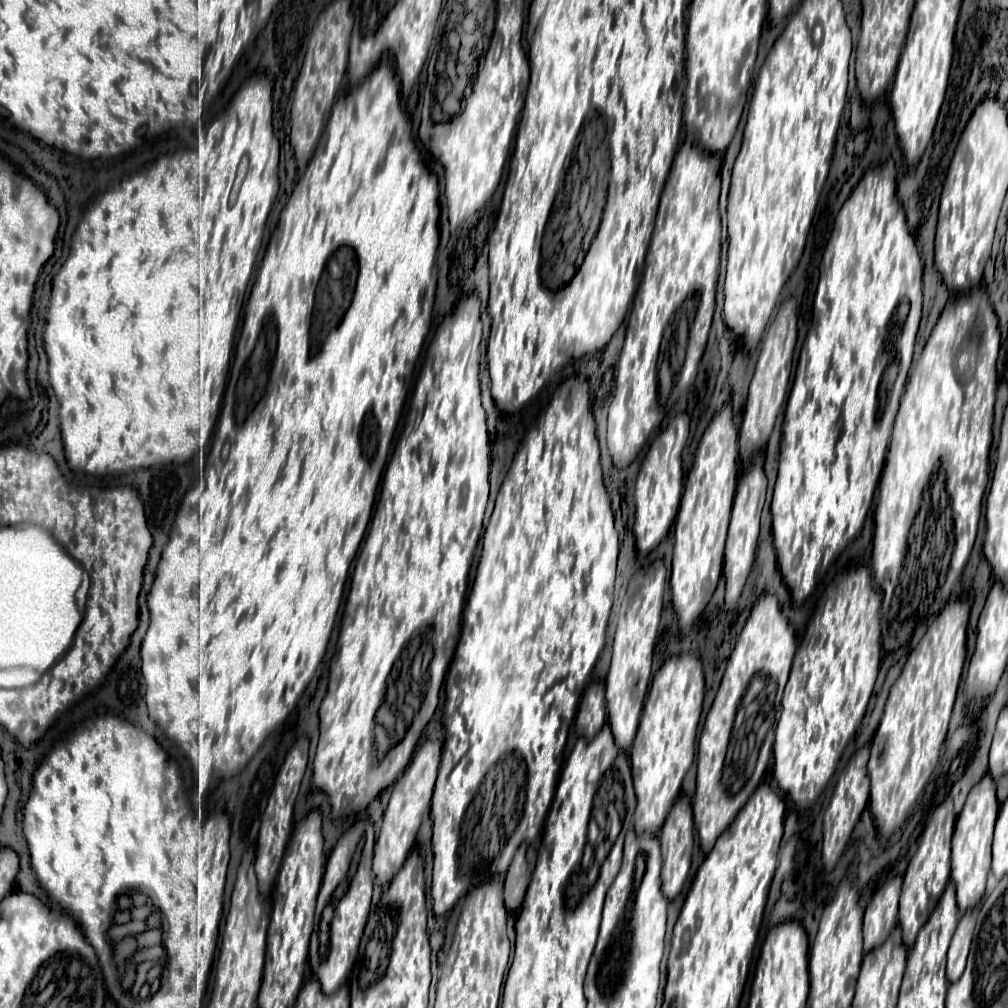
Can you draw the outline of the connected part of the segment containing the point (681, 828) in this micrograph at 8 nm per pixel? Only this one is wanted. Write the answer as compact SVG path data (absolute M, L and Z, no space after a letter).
M685 795L673 805L661 833L663 869L661 869L661 891L671 901L681 891L689 877L691 853L693 853L693 809Z

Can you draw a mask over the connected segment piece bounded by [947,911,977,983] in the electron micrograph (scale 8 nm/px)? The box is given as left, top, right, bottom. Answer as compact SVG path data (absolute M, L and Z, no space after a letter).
M969 911L967 915L961 917L957 931L953 935L949 953L947 953L947 979L949 983L955 983L961 979L971 947L971 937L973 937L973 927L975 927L975 917L977 911Z

